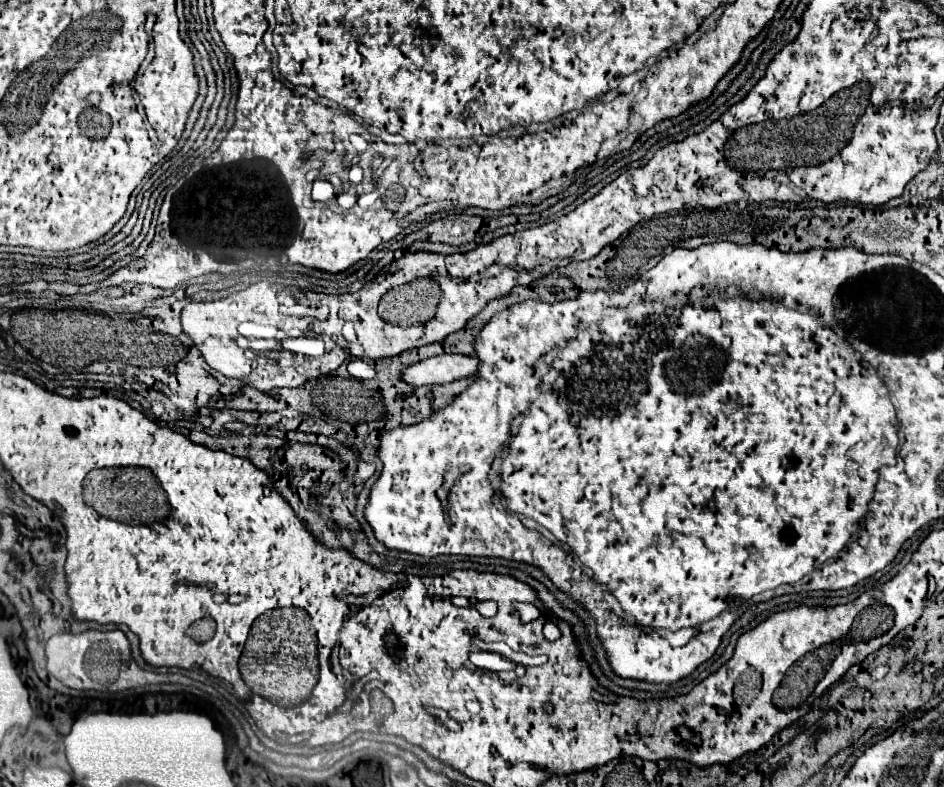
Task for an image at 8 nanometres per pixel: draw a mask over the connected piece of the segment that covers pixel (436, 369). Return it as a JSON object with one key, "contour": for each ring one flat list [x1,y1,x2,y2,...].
{"contour":[[440,354,416,362,402,370,402,380,406,384,448,384,458,378,466,378,478,372,478,358,462,354]]}

